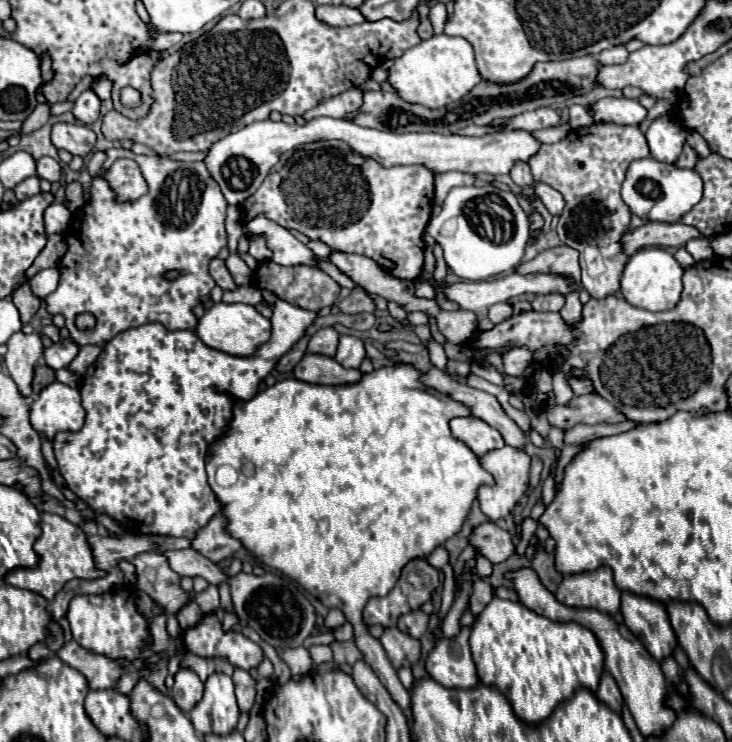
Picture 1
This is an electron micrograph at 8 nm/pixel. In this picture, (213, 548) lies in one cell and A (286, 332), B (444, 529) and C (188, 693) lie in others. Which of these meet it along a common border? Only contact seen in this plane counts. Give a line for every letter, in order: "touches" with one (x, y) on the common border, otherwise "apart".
A: touches (203, 525)
B: touches (227, 532)
C: apart

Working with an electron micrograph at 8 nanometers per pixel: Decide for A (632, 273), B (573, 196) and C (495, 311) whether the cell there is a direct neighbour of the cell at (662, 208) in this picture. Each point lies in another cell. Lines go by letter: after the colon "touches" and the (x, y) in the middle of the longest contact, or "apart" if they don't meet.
A: apart
B: touches (623, 181)
C: apart

